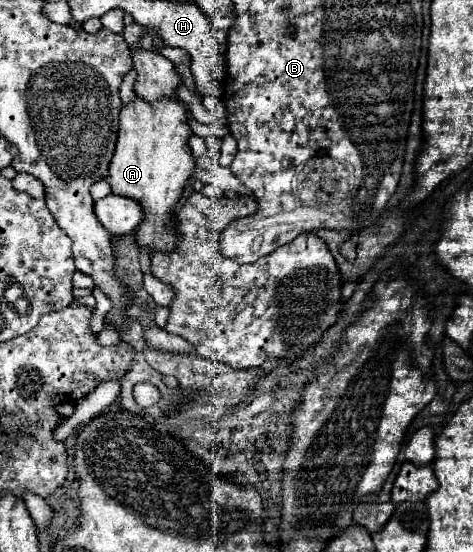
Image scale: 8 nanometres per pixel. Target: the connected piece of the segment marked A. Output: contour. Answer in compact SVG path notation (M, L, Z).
M135 99L135 103L121 111L119 137L107 181L113 195L135 199L143 207L143 221L137 227L135 243L147 251L167 253L179 245L179 233L173 229L173 209L195 169L195 159L187 143L191 127L185 115L185 103L173 103L173 99L163 99L161 103L141 103L141 99Z

